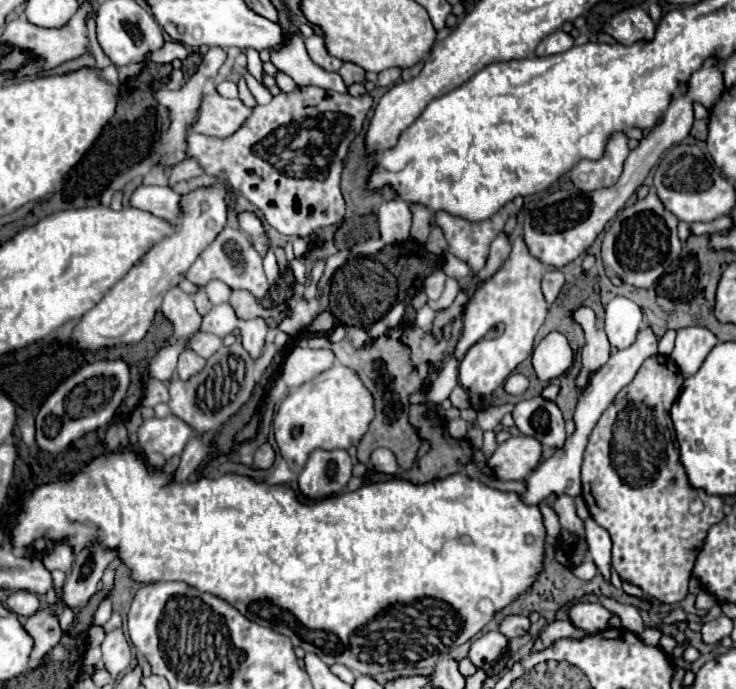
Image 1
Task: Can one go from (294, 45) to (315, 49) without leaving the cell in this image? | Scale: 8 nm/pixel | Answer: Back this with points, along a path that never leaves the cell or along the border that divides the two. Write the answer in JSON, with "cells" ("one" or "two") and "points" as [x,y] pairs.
{"cells":"two","points":[[305,38],[305,50],[308,52],[309,58],[326,71],[338,72]]}

